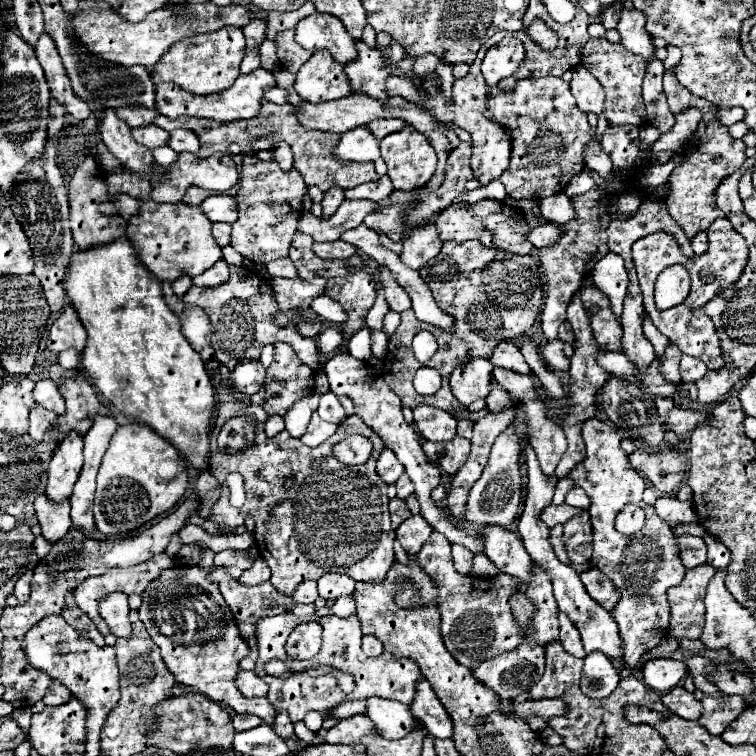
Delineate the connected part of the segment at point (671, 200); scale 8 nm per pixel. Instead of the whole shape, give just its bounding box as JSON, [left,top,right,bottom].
[664,72,746,240]

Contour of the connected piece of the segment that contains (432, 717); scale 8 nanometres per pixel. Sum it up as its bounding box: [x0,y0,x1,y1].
[410,676,452,738]

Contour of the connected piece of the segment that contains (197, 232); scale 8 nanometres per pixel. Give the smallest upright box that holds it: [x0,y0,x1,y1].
[126,202,222,282]

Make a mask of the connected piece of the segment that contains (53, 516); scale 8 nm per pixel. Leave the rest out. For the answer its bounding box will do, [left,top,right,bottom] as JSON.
[34,496,72,544]

